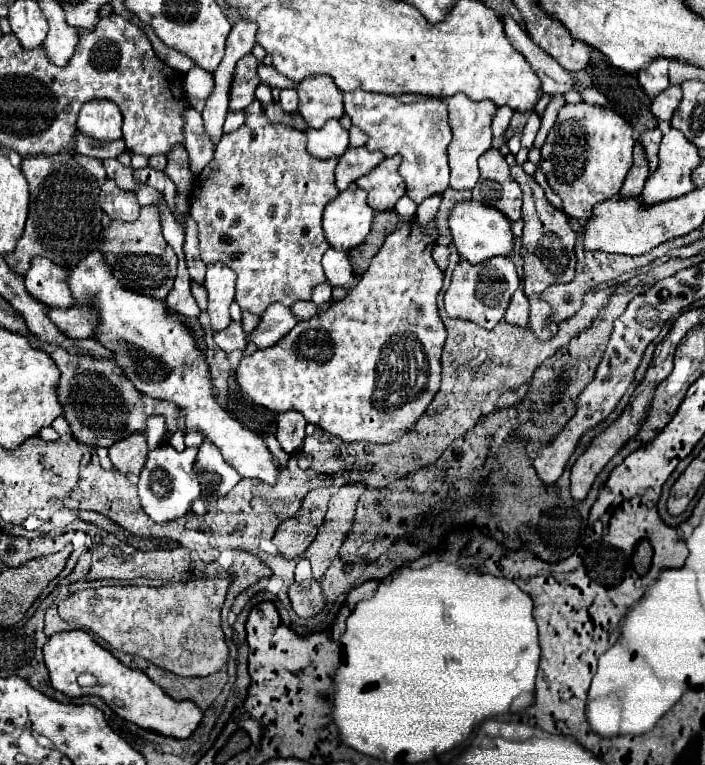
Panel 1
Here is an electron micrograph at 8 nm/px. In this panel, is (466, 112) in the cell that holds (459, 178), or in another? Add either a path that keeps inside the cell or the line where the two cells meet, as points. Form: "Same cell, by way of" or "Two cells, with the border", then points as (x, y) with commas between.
Same cell, by way of (455, 154), (461, 141)

